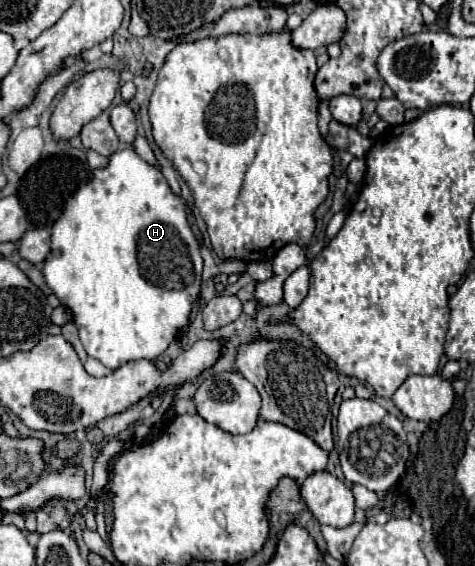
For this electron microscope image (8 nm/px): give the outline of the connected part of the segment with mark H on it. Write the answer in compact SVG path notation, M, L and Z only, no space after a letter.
M124 148L114 152L112 156L108 156L108 166L106 168L98 168L92 170L92 178L90 182L86 182L82 188L76 190L76 194L72 194L68 198L68 204L64 206L64 212L60 214L60 220L56 220L54 228L52 228L52 250L44 260L44 280L48 284L48 288L58 296L60 304L64 308L70 310L72 314L72 322L76 324L78 332L80 332L80 340L84 350L94 356L96 360L100 360L102 364L106 364L110 370L116 370L120 366L124 366L126 362L132 360L154 360L160 354L166 352L166 348L170 346L170 342L176 340L178 332L182 328L188 326L188 318L192 312L194 302L198 300L200 294L200 282L202 282L202 256L200 256L200 246L192 234L192 228L188 224L188 216L186 216L186 208L180 196L176 196L166 178L162 176L162 172L144 162L132 148Z

